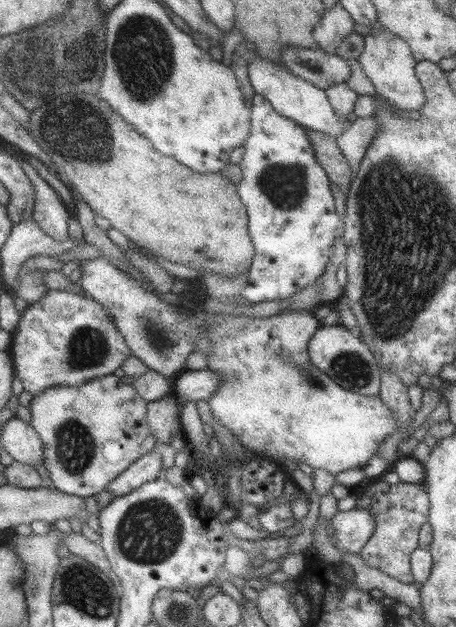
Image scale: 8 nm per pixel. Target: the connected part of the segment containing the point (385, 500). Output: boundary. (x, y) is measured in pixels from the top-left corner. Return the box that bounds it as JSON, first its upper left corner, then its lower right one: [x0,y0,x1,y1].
[360,480,428,584]

